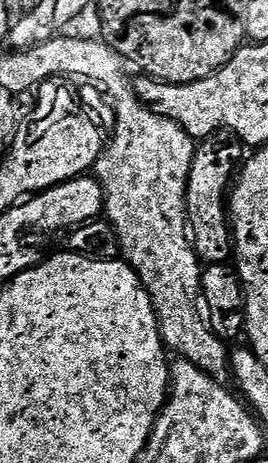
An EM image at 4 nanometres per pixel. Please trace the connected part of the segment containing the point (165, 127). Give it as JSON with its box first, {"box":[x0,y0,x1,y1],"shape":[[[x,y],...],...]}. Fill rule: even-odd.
{"box":[85,39,231,379],"shape":[[[89,39],[85,77],[105,85],[106,91],[117,97],[117,126],[113,129],[113,138],[108,138],[95,166],[96,179],[101,185],[101,190],[105,192],[103,213],[121,240],[121,257],[137,272],[145,290],[153,298],[153,307],[159,314],[166,346],[172,352],[174,349],[178,358],[191,362],[209,377],[221,379],[224,373],[226,376],[230,372],[231,353],[226,342],[221,341],[210,331],[208,324],[203,323],[203,313],[199,308],[203,265],[198,258],[197,250],[193,247],[191,214],[187,211],[195,141],[182,125],[176,125],[163,115],[155,115],[137,98],[132,84],[128,80],[125,82],[125,73],[121,70],[121,65],[123,66],[122,58],[118,57],[117,52],[110,45],[106,45],[104,40]]]}

